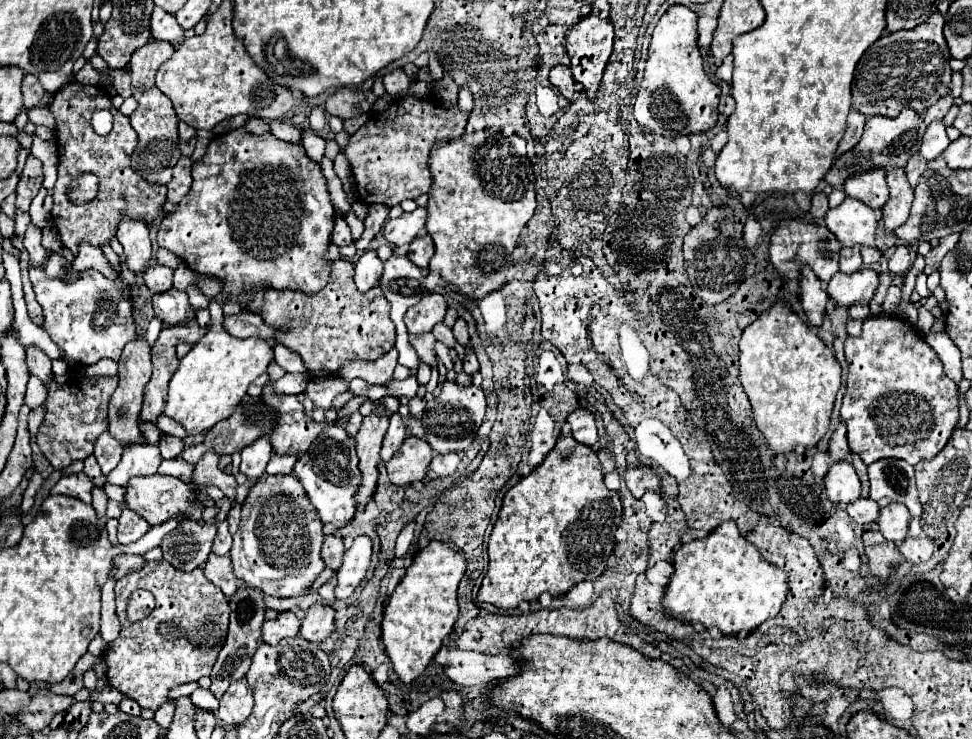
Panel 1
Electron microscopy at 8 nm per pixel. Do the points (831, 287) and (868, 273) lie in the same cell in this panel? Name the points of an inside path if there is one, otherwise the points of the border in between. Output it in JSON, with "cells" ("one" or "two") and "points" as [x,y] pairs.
{"cells":"one","points":[[839,290]]}

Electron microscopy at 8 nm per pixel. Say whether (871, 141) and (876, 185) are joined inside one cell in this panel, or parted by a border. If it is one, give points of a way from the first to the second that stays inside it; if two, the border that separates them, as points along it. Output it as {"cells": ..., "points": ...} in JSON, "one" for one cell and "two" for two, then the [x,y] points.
{"cells":"two","points":[[842,188],[844,182],[851,175],[875,169],[884,169],[887,171]]}

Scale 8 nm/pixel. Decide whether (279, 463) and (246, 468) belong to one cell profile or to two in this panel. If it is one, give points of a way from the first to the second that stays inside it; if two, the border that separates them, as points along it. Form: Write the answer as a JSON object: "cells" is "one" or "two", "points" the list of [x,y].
{"cells":"two","points":[[266,474],[265,469],[268,465],[268,462],[270,461],[270,458],[272,457],[273,451]]}

